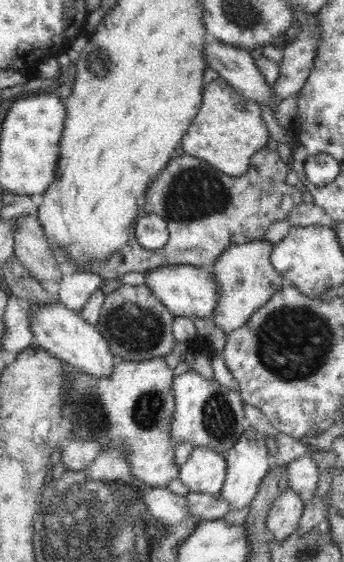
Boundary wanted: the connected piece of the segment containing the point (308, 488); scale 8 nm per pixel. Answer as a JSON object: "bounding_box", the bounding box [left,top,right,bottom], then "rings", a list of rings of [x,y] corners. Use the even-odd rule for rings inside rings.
{"bounding_box":[285,454,319,502],"rings":[[[304,454],[287,465],[285,474],[287,488],[295,491],[303,502],[310,502],[316,495],[319,482],[319,471],[315,461],[309,454]]]}

